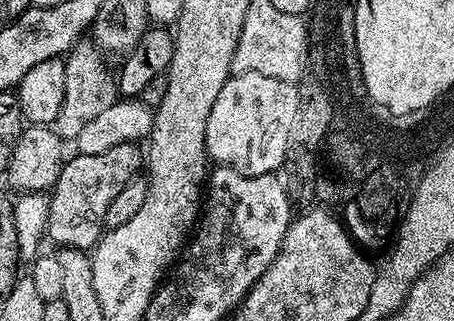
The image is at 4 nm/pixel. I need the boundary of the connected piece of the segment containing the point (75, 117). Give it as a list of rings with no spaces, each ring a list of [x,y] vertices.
[[[81,40],[68,51],[64,58],[66,68],[66,92],[58,116],[50,123],[51,129],[61,140],[74,140],[90,120],[94,120],[103,110],[110,108],[118,100],[118,78],[108,71],[105,55],[101,54],[96,43]]]

